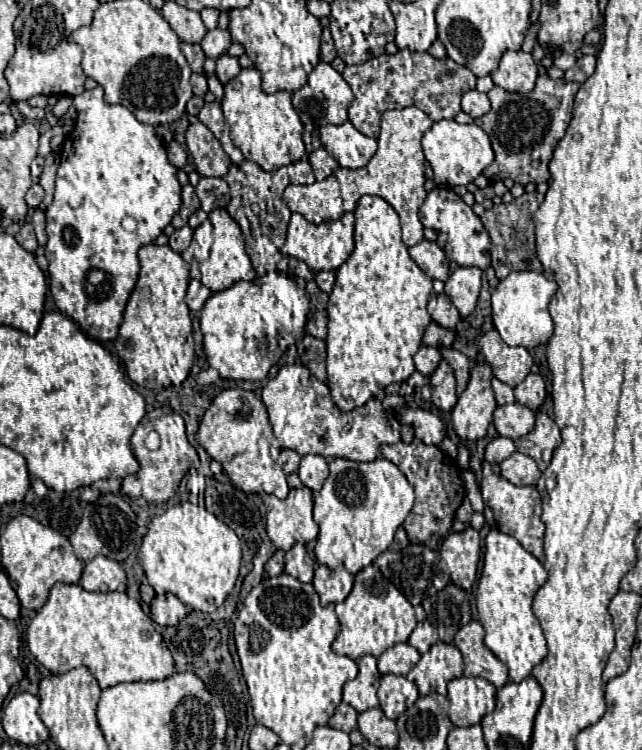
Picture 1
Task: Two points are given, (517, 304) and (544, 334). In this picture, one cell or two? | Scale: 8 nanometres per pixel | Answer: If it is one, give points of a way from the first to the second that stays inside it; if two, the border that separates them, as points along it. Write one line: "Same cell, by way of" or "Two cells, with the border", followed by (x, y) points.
Same cell, by way of (531, 318)

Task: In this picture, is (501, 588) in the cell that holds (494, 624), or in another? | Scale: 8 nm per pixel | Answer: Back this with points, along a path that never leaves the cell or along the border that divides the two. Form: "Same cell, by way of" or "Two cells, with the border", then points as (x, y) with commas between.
Same cell, by way of (504, 611)

